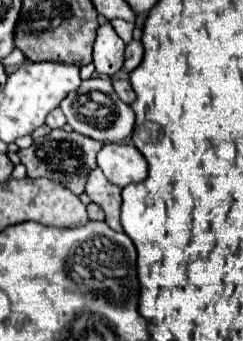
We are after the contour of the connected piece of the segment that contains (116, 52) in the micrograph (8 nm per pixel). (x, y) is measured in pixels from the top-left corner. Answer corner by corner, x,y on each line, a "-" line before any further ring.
110,22
102,24
94,42
94,66
98,74
114,76
124,62
124,42

